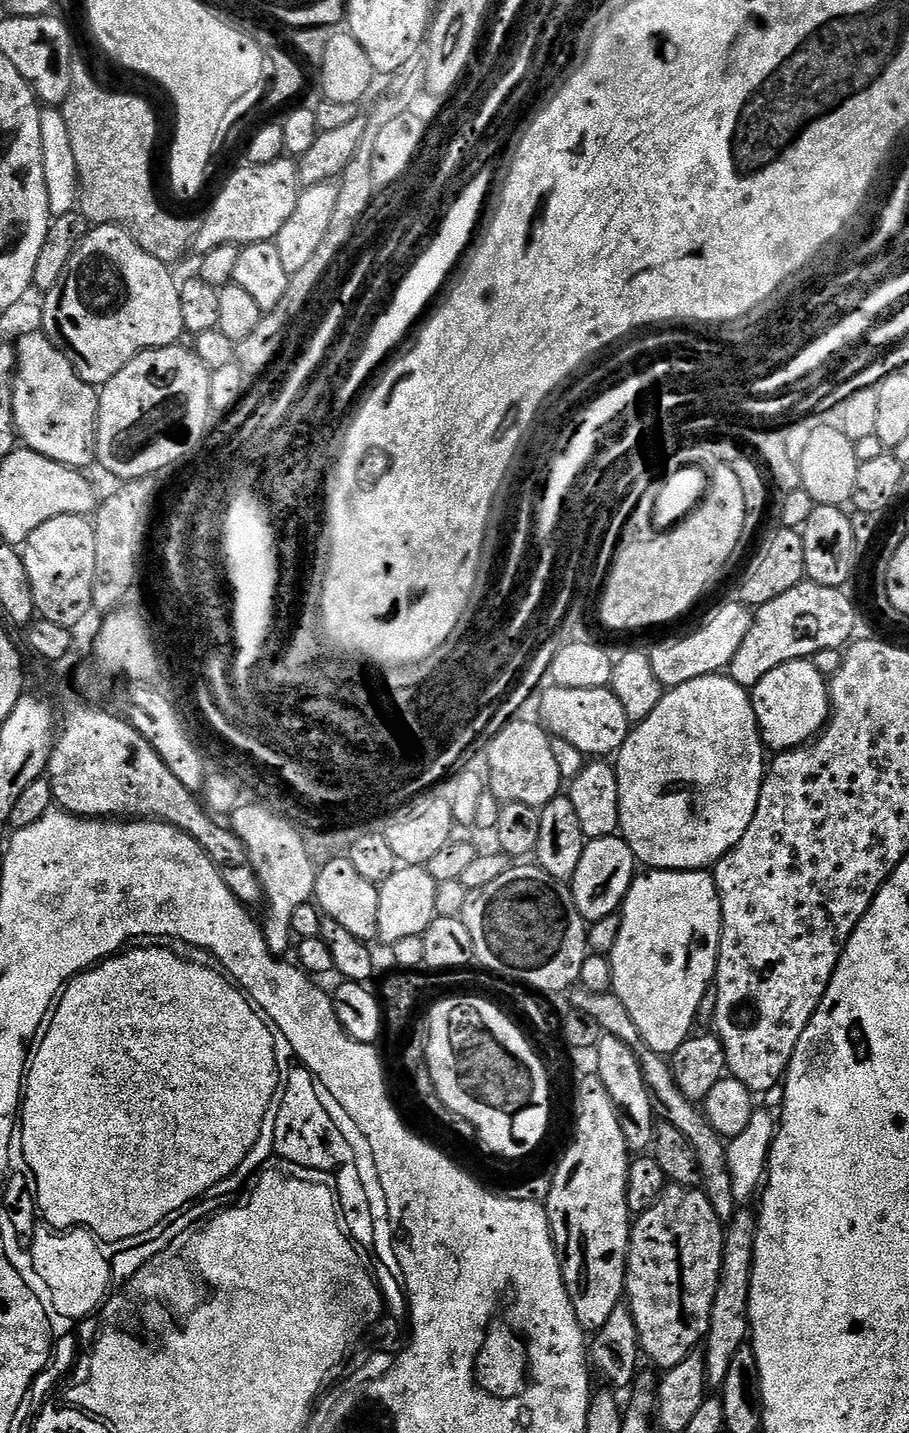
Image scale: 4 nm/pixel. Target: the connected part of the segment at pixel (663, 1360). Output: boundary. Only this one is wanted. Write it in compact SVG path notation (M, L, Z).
M669 1183L664 1189L662 1198L650 1206L641 1216L635 1217L632 1225L632 1237L628 1240L628 1269L624 1275L624 1290L626 1293L626 1303L632 1311L634 1326L638 1326L638 1338L640 1339L640 1350L645 1357L648 1356L660 1367L660 1370L667 1370L678 1366L682 1358L686 1358L691 1352L697 1351L698 1345L707 1337L708 1327L710 1326L710 1306L714 1306L714 1290L718 1290L720 1281L720 1267L724 1257L724 1233L725 1225L714 1214L714 1206L706 1198L706 1194L700 1188L684 1188L680 1184Z

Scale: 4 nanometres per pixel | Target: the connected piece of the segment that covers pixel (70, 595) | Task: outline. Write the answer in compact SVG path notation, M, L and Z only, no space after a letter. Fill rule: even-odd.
M59 516L42 522L22 545L26 574L30 578L30 590L34 594L34 606L39 619L58 622L58 626L75 629L92 612L94 598L94 530L87 516Z

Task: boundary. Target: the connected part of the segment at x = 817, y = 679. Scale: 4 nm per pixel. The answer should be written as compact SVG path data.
M811 659L786 662L778 666L778 670L770 670L770 674L762 678L762 682L754 685L750 689L752 709L765 749L779 754L789 748L800 748L809 740L816 739L824 731L832 711L828 686L829 681L822 674L818 674Z

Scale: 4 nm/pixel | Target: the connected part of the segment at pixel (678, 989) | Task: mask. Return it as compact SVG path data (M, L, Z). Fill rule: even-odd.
M648 870L637 875L619 913L622 930L611 954L612 991L630 1010L646 1046L671 1057L693 1035L692 1023L716 979L722 914L716 881L707 871Z

